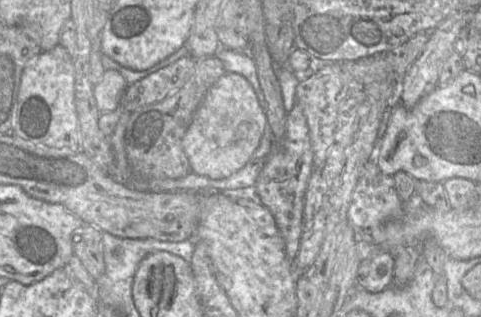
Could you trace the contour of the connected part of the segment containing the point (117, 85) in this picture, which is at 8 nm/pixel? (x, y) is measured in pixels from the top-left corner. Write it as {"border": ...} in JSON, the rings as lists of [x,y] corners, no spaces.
{"border":[[[108,69],[93,87],[93,94],[100,112],[121,110],[121,99],[128,84],[117,70]]]}

